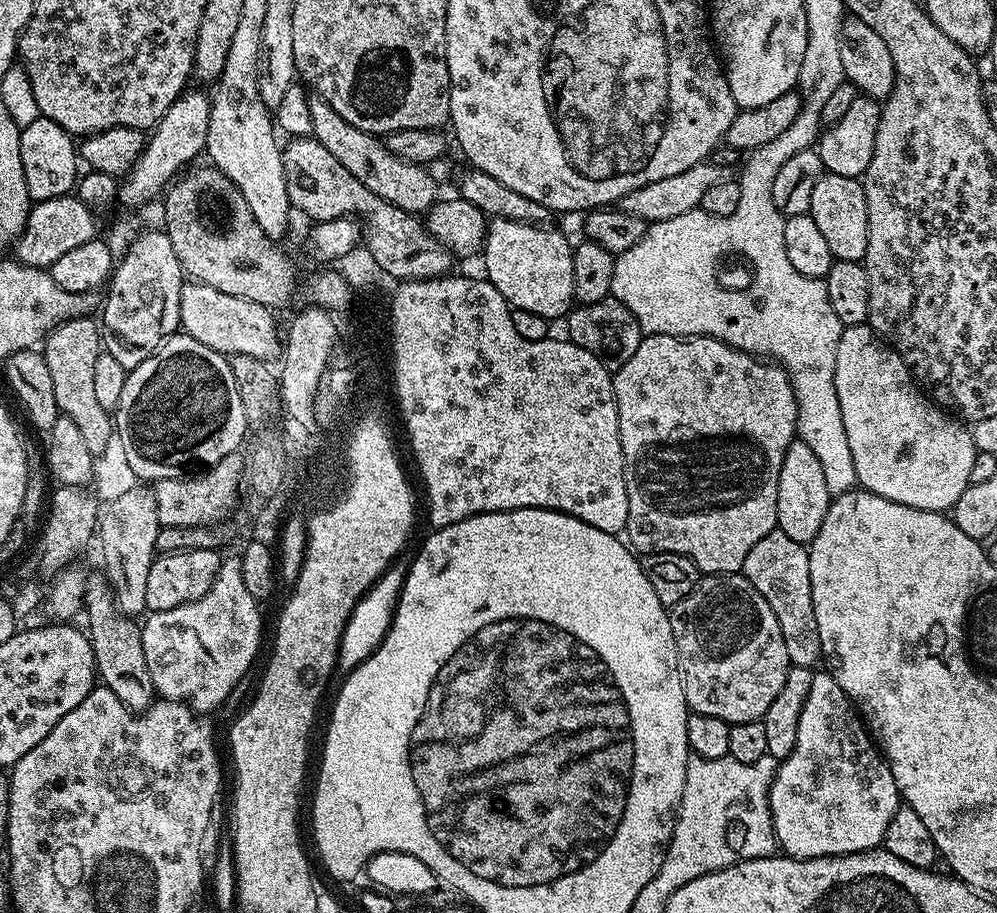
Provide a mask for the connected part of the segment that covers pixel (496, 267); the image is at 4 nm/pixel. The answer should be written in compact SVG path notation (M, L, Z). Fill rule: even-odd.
M493 219L484 238L483 275L512 308L542 314L549 322L567 317L574 304L573 245L556 226Z

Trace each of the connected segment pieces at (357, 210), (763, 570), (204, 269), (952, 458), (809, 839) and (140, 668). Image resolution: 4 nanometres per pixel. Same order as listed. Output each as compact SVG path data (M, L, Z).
M298 136L283 145L284 173L288 179L288 201L298 213L305 212L309 221L333 220L343 216L353 217L360 222L362 244L387 273L398 282L406 280L429 280L435 276L447 276L453 271L453 253L445 244L436 241L419 215L402 210L366 190L322 142L311 136Z
M779 530L766 534L762 542L754 545L754 550L746 554L742 575L749 580L770 602L770 610L782 626L782 638L786 642L788 659L797 668L815 669L821 663L820 639L818 638L818 621L814 619L814 598L810 594L810 558L805 545L786 538Z
M211 166L195 168L171 181L162 196L163 227L180 267L193 281L214 286L222 294L234 294L234 298L246 298L265 306L282 303L284 279L288 276L283 254L256 225L246 198L242 198L230 178Z
M867 323L849 324L842 330L838 338L838 358L834 358L834 386L838 390L838 406L842 406L842 426L846 426L846 439L850 441L854 457L857 485L863 491L873 492L902 506L914 506L927 512L947 513L951 510L970 484L970 470L977 454L972 433L959 419L953 418L925 395L912 379L912 371L904 359Z
M827 670L813 671L810 695L802 706L802 718L798 718L798 742L794 742L794 750L790 750L788 757L779 761L768 801L779 851L795 860L845 856L879 849L884 843L890 818L894 818L902 806L900 791L888 761L874 743L856 705Z
M102 574L89 577L84 605L84 618L88 620L86 632L95 654L99 681L132 712L143 712L155 701L156 691L153 679L150 678L150 670L147 669L139 625L129 617L120 616L112 588L107 582L107 577Z

